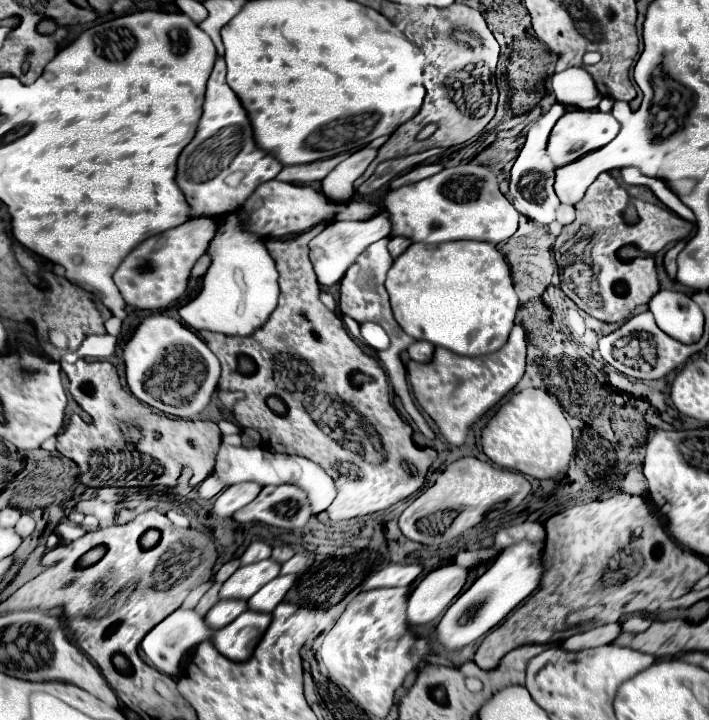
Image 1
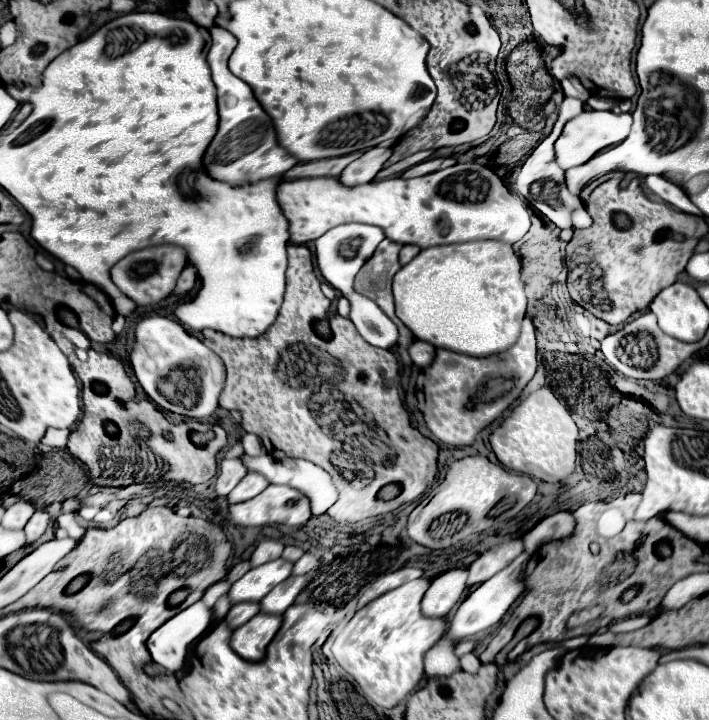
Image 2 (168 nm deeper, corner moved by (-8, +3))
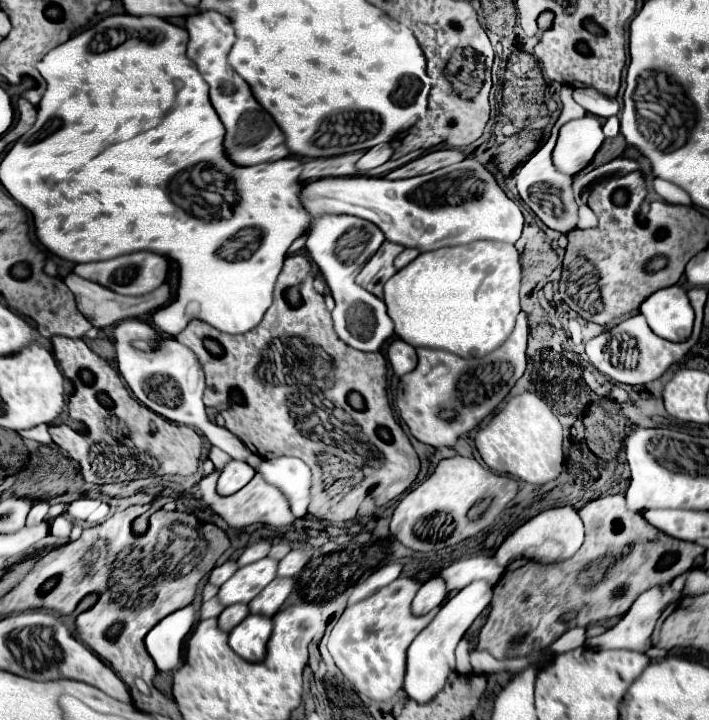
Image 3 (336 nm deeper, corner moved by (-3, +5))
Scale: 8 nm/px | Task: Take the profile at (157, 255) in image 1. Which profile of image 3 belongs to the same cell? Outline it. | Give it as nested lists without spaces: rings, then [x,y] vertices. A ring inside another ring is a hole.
[[[133,252],[133,254],[125,254],[125,256],[117,256],[105,262],[89,262],[89,264],[77,264],[75,266],[75,274],[79,274],[81,278],[87,278],[91,282],[97,282],[117,294],[123,296],[143,296],[149,294],[151,290],[159,288],[165,282],[167,276],[167,258],[159,256],[155,252]]]

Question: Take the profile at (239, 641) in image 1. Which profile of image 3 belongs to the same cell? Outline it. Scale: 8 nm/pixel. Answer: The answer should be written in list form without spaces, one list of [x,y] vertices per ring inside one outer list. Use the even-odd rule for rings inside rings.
[[[249,614],[239,626],[233,628],[231,648],[249,662],[261,662],[265,658],[265,644],[271,636],[273,620],[269,616]]]

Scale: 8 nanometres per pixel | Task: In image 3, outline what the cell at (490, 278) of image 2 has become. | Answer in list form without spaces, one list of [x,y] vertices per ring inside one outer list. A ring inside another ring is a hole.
[[[479,240],[465,246],[439,248],[419,254],[413,262],[409,262],[395,276],[391,276],[391,280],[385,284],[383,300],[387,304],[387,314],[395,324],[395,334],[407,344],[415,348],[425,346],[455,352],[461,358],[479,358],[499,348],[515,328],[515,318],[521,312],[519,282],[521,264],[515,246]]]

